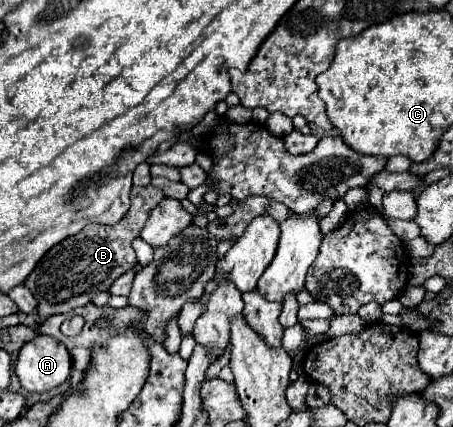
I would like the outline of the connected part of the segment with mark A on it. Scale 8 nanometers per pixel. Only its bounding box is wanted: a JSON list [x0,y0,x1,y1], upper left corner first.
[16,334,72,392]

